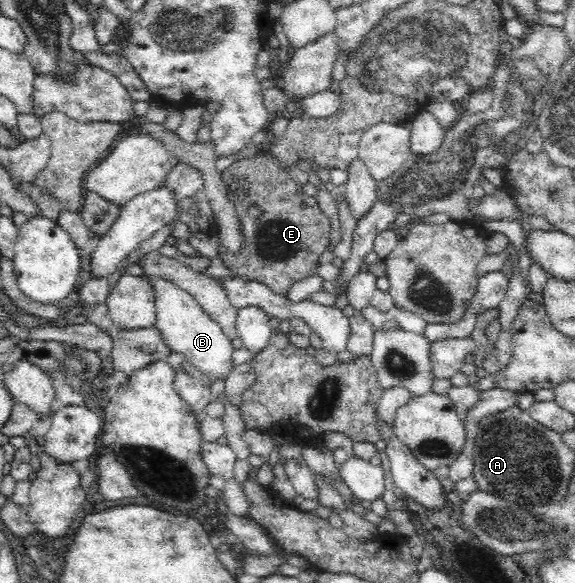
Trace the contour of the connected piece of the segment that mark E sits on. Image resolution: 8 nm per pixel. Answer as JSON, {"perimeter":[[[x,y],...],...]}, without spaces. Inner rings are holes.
{"perimeter":[[[268,151],[238,160],[222,172],[221,180],[227,198],[233,202],[239,220],[241,243],[239,253],[229,251],[219,245],[219,259],[231,271],[231,275],[243,276],[267,286],[277,295],[285,295],[293,284],[302,284],[310,276],[315,276],[319,257],[329,249],[329,218],[319,209],[314,197],[297,197],[299,184],[293,183],[288,170]],[[239,180],[243,187],[232,189],[230,185]],[[249,205],[261,205],[263,217],[253,220],[247,216]]]}

